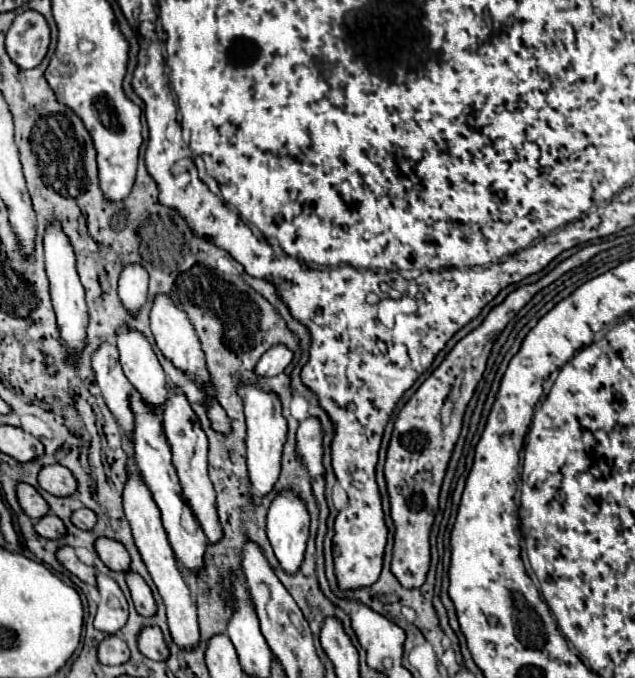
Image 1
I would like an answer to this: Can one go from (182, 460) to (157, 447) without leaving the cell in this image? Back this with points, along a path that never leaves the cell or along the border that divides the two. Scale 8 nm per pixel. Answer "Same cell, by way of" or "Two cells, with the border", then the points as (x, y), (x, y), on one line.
Two cells, with the border (161, 413), (163, 431), (171, 448), (173, 467), (177, 471), (182, 496), (185, 498), (186, 504), (189, 504), (193, 514)

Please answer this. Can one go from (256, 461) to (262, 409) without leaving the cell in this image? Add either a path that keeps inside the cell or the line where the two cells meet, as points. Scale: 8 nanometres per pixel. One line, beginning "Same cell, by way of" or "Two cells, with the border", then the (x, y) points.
Same cell, by way of (263, 455)

